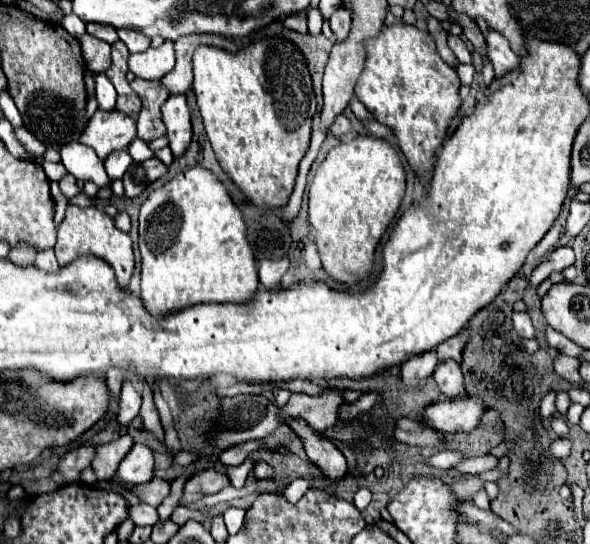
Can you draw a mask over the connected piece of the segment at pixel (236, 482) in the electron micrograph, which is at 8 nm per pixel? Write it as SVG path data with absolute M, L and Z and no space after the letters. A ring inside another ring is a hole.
M248 459L248 461L248 466L247 463L238 466L225 466L231 485L235 488L240 489L245 485L250 469L253 467L252 461L250 459Z

